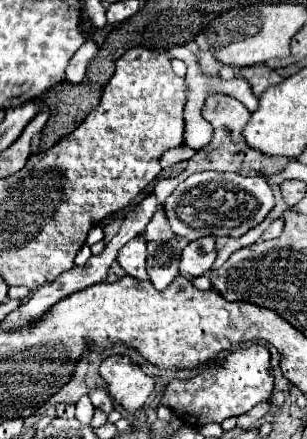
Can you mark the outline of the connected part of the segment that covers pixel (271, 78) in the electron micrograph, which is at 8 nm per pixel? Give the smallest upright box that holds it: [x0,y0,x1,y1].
[239,64,283,96]

